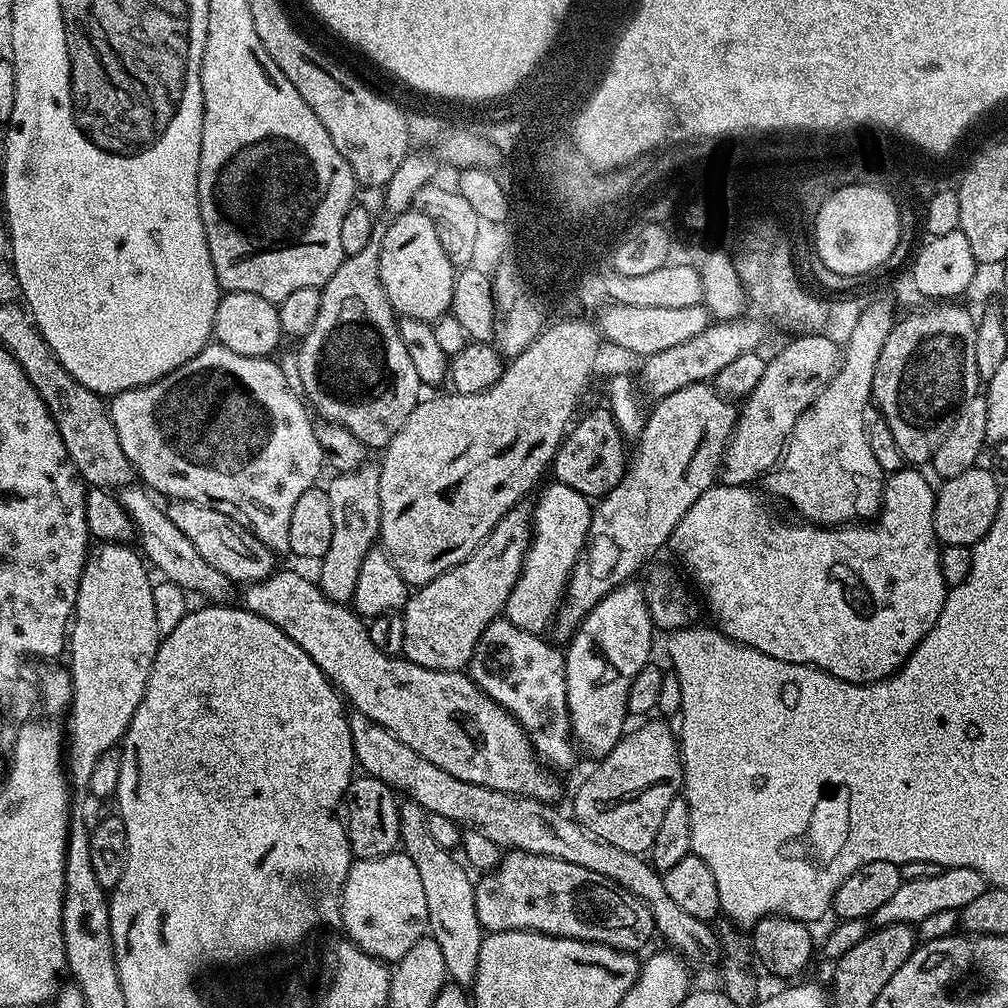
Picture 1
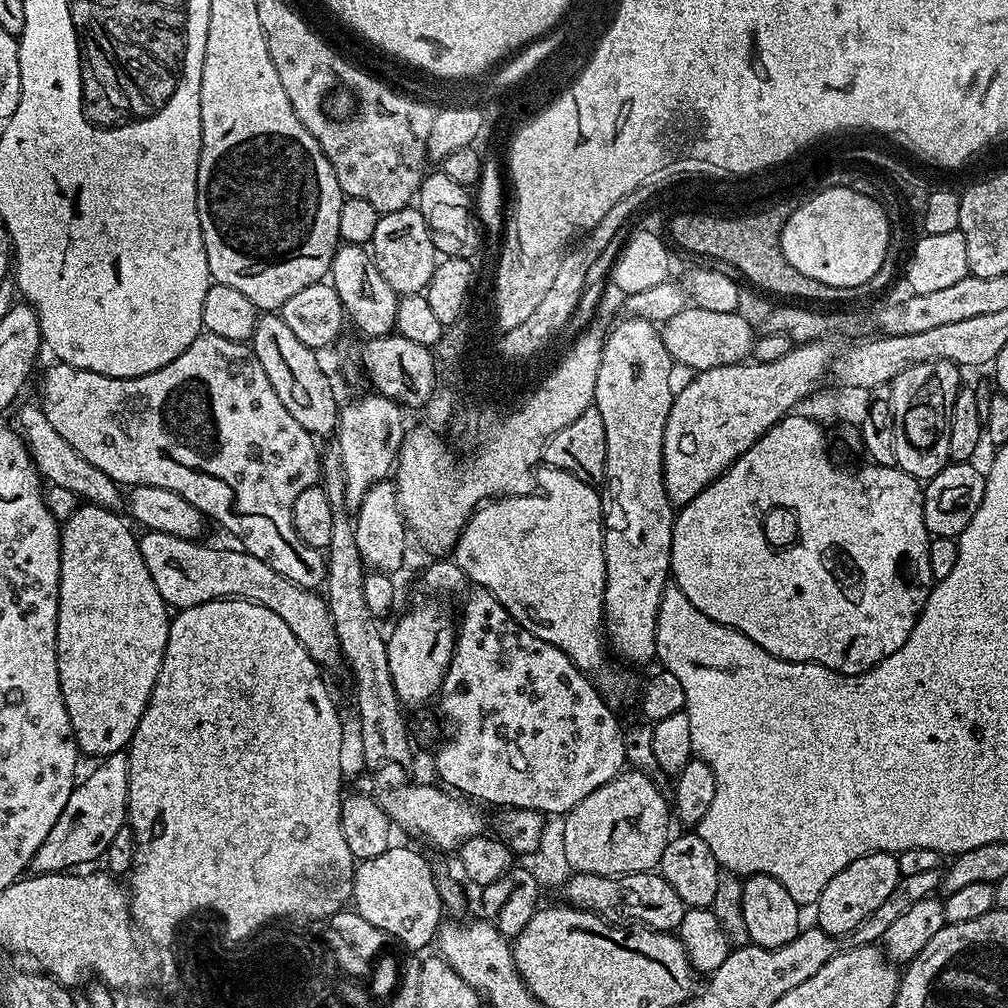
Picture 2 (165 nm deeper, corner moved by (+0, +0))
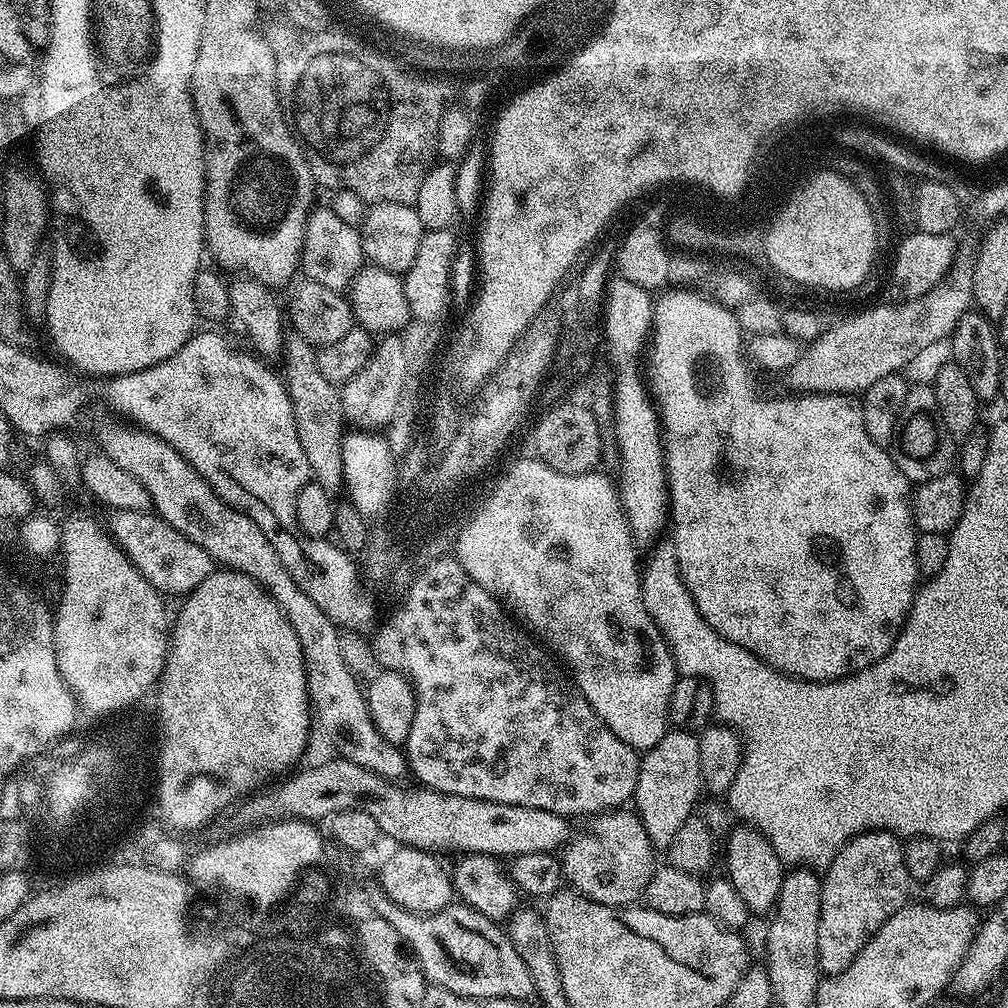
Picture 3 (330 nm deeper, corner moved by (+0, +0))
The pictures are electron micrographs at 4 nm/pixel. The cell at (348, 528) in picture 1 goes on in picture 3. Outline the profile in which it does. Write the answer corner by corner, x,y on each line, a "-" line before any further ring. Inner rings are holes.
388,334
375,345
372,357
339,389
340,401
344,407
344,419
360,430
384,430
397,419
400,399
406,396
402,388
404,381
404,351
399,335

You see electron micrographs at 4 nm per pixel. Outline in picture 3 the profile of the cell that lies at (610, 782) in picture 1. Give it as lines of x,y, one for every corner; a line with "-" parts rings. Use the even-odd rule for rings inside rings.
632,810
602,812
588,822
588,829
581,836
573,835
563,849
564,880
572,883
569,885
586,899
611,908
623,908
639,901
657,863
646,826
642,826
640,817

